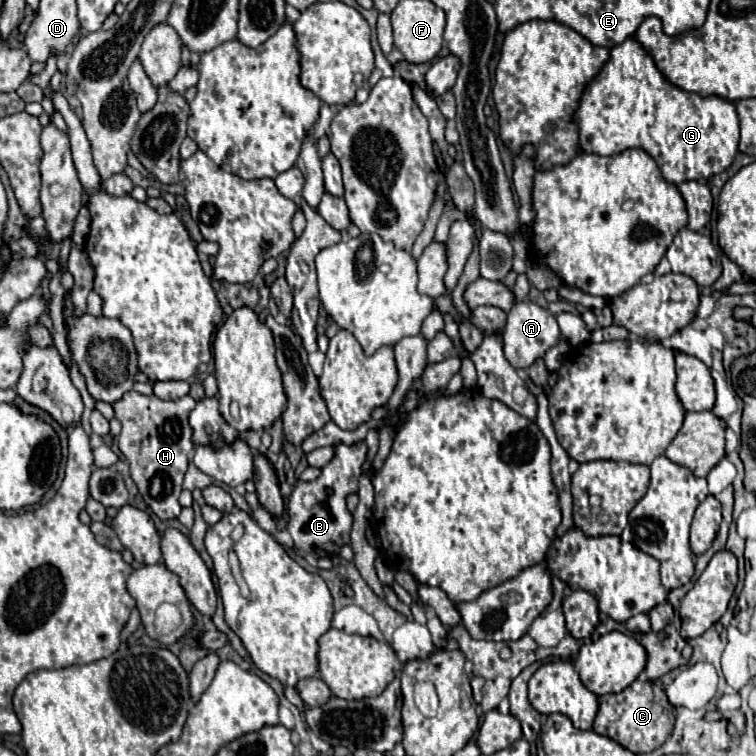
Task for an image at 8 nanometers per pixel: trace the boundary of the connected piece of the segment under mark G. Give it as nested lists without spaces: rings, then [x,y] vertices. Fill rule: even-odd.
[[[634,36],[610,48],[608,62],[586,84],[578,108],[572,114],[572,122],[578,126],[580,150],[598,156],[612,156],[628,148],[642,148],[658,162],[664,178],[672,184],[680,184],[682,180],[708,182],[714,174],[724,172],[738,152],[740,138],[734,102],[722,96],[700,96],[670,84],[656,68],[652,54]]]

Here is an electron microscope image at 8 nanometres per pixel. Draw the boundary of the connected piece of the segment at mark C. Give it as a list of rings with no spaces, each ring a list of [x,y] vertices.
[[[636,680],[618,694],[600,696],[600,710],[594,720],[594,732],[604,734],[634,754],[652,752],[662,746],[674,728],[674,706],[668,702],[662,686],[650,680]]]

